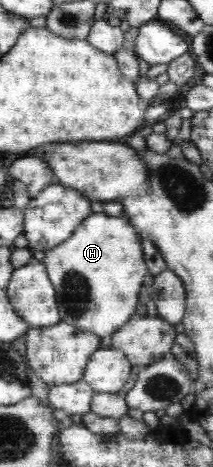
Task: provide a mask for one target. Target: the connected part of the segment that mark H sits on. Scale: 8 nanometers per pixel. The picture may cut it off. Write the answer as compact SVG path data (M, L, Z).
M91 211L90 215L81 224L78 224L77 228L74 228L70 239L44 252L45 257L42 262L46 265L49 279L55 288L62 322L102 339L114 335L134 314L140 312L138 307L140 288L144 284L146 272L149 271L141 245L143 238L144 236L137 233L125 217L116 218Z

